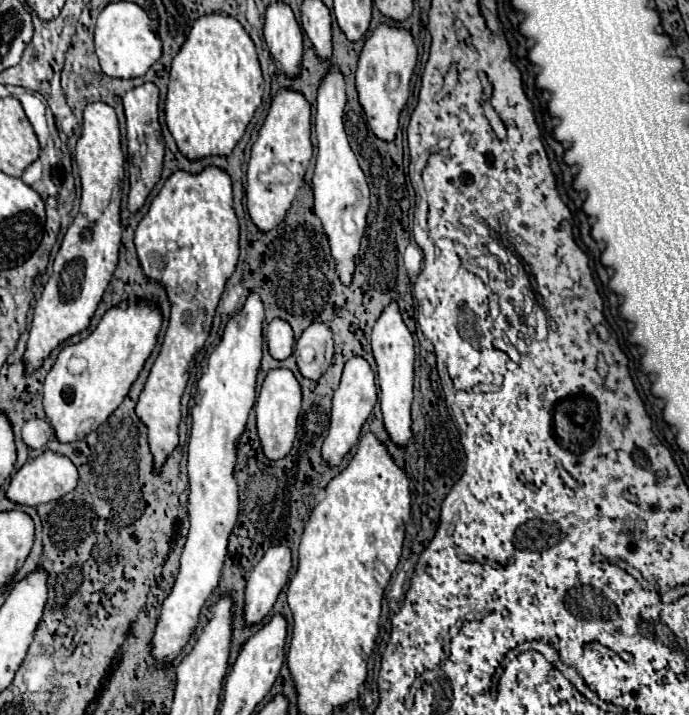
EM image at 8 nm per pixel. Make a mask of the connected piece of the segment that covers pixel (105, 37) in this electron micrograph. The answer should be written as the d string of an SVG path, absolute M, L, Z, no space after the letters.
M119 1L119 3L109 3L99 13L95 27L95 53L99 57L105 75L115 79L133 79L133 77L143 77L147 69L159 61L161 41L151 31L151 19L139 5Z

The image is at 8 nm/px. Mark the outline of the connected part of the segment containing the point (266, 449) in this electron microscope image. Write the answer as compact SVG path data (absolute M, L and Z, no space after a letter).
M273 369L267 373L263 387L259 391L255 411L257 411L257 435L261 441L263 455L271 461L283 459L289 455L295 440L297 417L301 409L301 387L291 371L287 369Z

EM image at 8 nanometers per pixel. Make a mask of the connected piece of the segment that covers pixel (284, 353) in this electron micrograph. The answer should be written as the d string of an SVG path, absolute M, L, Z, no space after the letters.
M271 321L267 327L267 347L273 359L283 361L293 353L293 333L287 321Z

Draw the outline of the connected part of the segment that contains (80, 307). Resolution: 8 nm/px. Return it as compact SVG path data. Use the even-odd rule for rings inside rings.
M89 103L83 115L83 131L75 147L75 161L81 177L81 207L63 237L61 249L55 255L53 273L33 309L33 323L23 355L27 375L37 371L63 341L89 329L117 265L121 245L121 179L125 165L119 123L115 111L107 103Z

